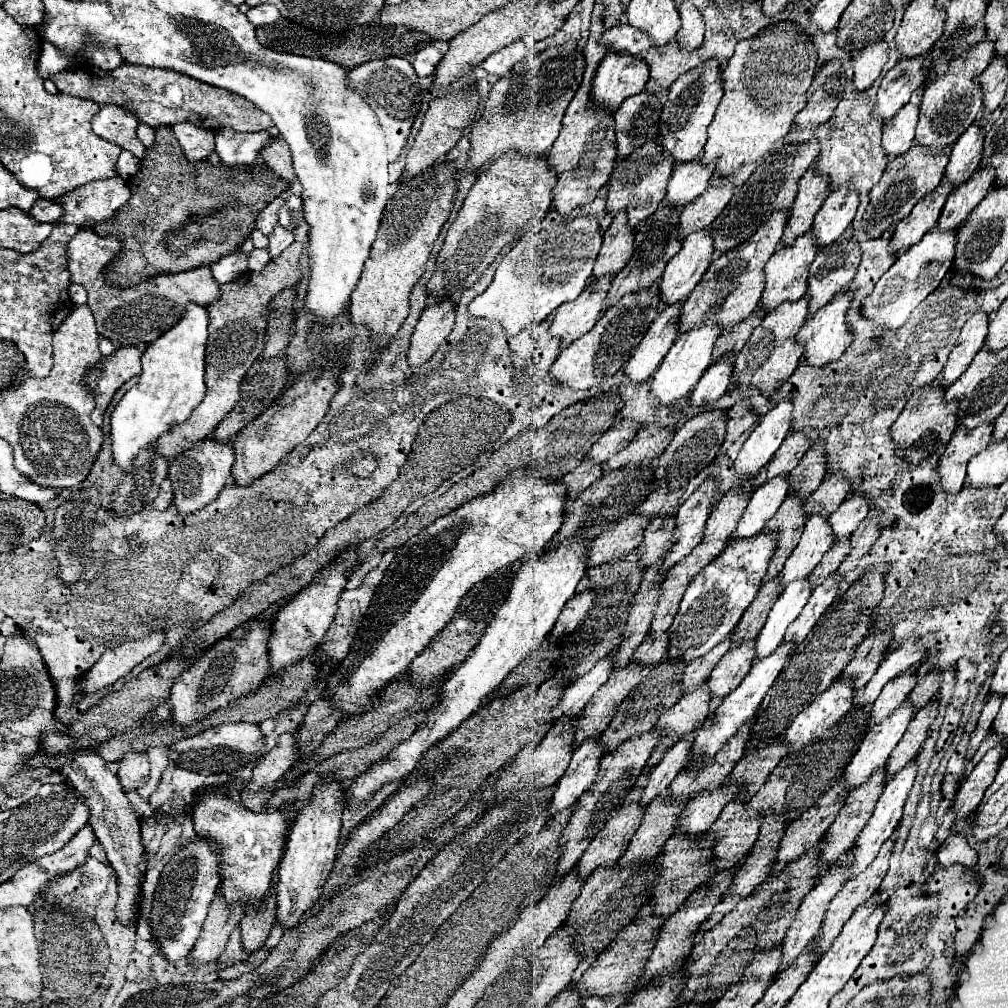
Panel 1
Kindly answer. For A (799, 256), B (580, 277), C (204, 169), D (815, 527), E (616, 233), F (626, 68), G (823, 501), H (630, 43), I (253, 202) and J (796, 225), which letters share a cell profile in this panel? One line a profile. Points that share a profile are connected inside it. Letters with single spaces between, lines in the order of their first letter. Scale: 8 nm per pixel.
A
B
C I
D
E
F
G
H
J

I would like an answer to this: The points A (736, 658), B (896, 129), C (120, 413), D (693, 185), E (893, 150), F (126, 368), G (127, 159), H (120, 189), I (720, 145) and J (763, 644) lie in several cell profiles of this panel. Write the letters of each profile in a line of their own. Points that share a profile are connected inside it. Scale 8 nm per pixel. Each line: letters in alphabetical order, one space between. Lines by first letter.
A
B E
C
D
F
G
H
I
J

